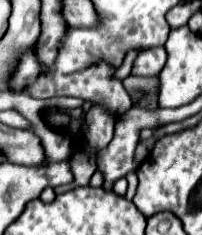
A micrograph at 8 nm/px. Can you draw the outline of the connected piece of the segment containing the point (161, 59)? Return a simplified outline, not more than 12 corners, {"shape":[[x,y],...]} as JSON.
{"shape":[[164,48],[138,54],[132,76],[156,76],[164,62]]}

